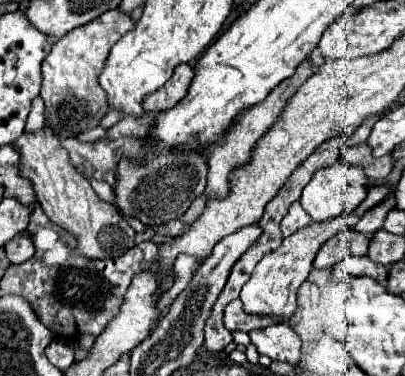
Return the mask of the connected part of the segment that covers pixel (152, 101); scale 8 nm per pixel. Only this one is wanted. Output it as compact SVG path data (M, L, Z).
M178 65L174 75L156 93L146 97L144 109L146 111L166 111L174 107L188 93L192 77L194 77L194 71L190 65Z

